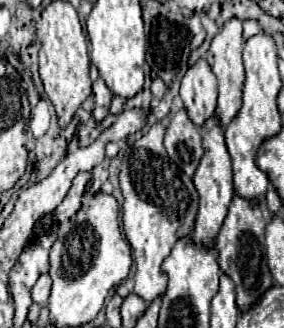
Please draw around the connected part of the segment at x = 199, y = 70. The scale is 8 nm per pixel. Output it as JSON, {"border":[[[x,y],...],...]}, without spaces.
{"border":[[[205,58],[187,70],[181,80],[181,100],[195,126],[203,126],[217,106],[217,80]]]}

